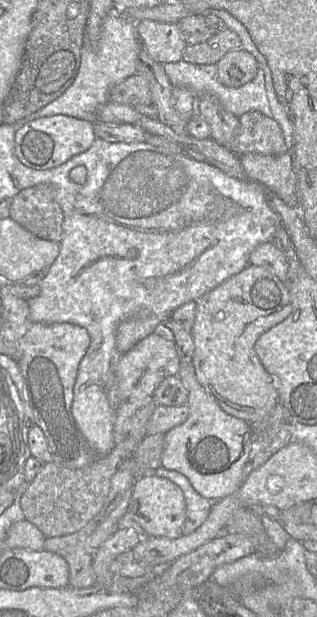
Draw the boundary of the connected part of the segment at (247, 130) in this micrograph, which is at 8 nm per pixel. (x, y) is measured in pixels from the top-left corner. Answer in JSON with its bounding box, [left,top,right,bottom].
[228,111,287,155]

